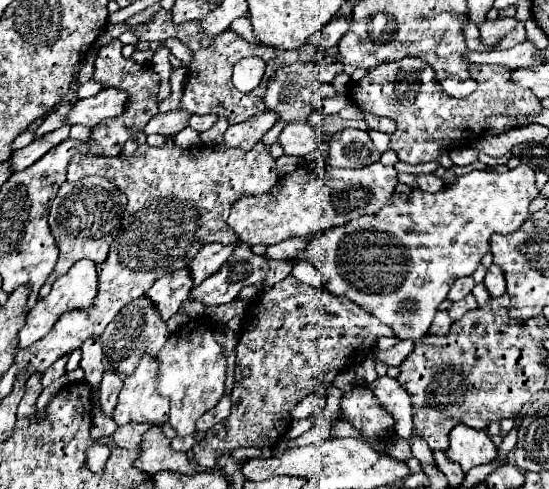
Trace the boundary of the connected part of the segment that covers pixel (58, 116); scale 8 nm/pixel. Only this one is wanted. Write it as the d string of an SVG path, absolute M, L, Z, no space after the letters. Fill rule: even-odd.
M67 103L67 105L63 105L63 107L59 107L57 111L49 113L47 119L37 127L35 137L41 137L41 135L45 135L45 133L49 133L49 131L55 131L57 127L61 127L63 121L65 121L65 117L67 117L67 113L69 113L69 109L71 109L71 103Z

